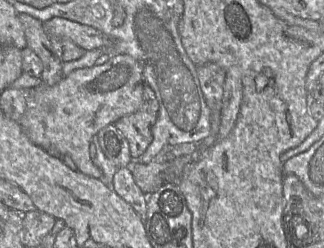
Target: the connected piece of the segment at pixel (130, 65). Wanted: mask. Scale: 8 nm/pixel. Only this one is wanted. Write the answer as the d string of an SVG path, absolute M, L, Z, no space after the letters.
M115 54L104 64L72 71L53 86L42 83L31 88L26 110L18 123L27 137L50 155L57 158L70 156L81 173L102 178L101 170L95 166L90 157L90 141L105 126L114 124L121 117L132 114L140 108L143 102L143 85L142 65L128 54Z

